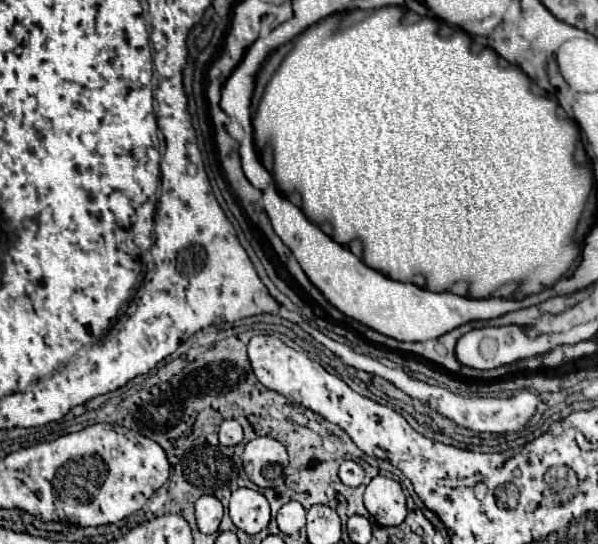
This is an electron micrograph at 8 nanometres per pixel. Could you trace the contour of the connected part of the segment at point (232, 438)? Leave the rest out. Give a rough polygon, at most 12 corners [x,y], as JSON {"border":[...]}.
{"border":[[224,420],[218,436],[224,446],[242,442],[242,426]]}

